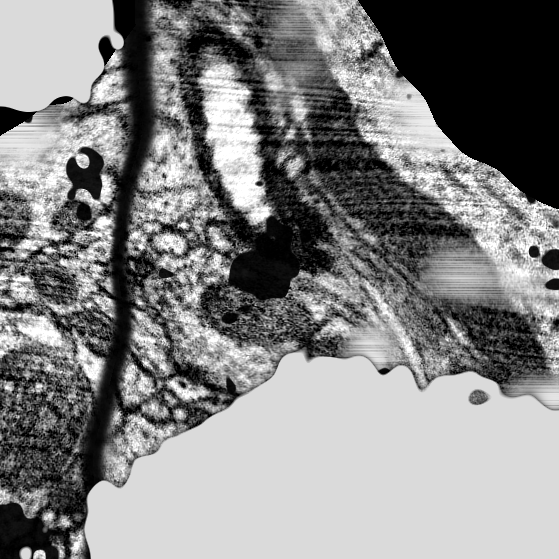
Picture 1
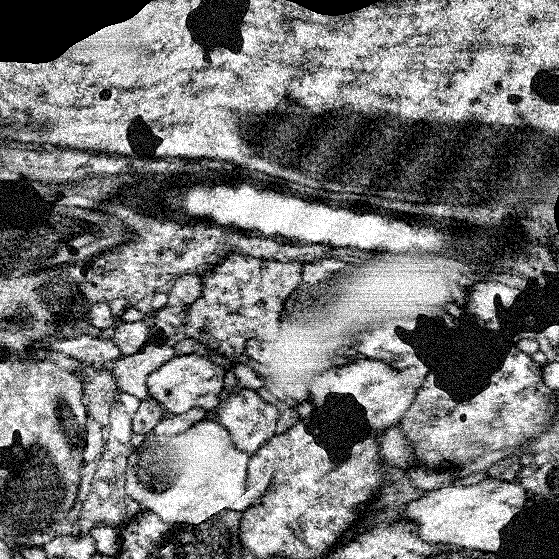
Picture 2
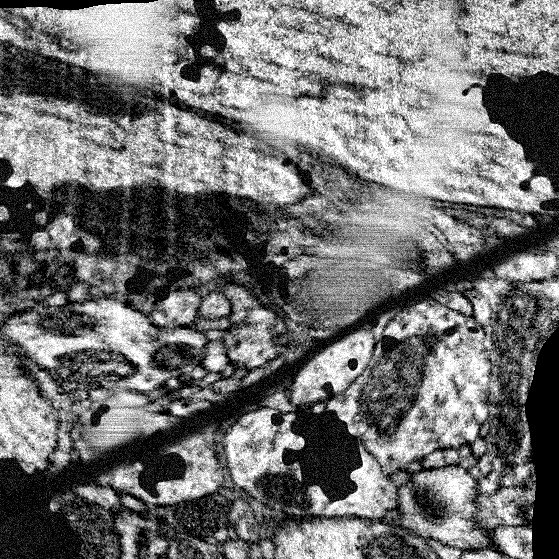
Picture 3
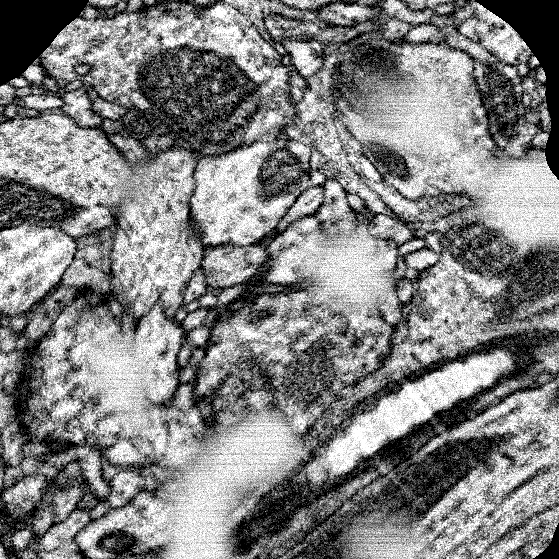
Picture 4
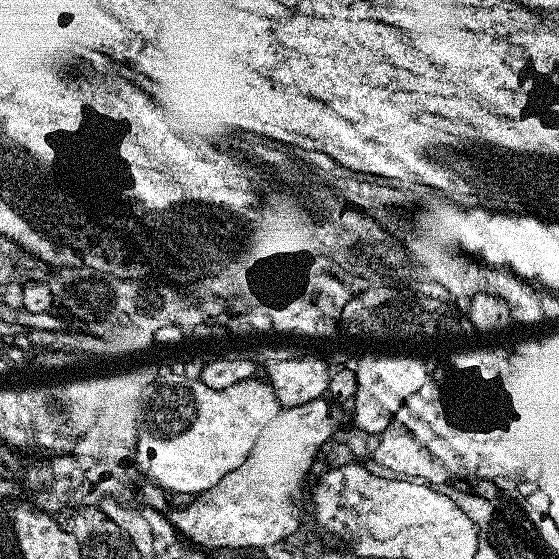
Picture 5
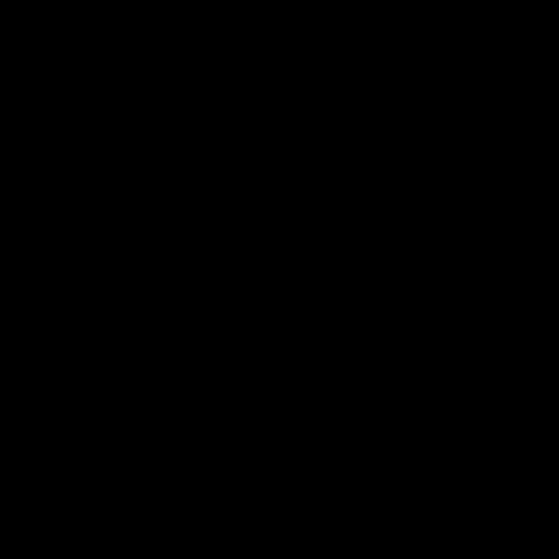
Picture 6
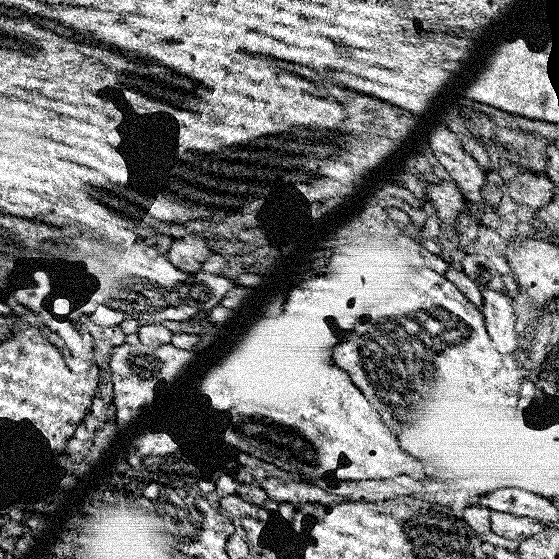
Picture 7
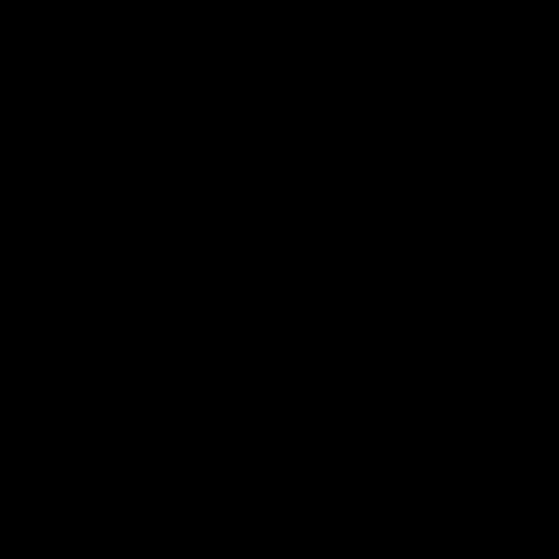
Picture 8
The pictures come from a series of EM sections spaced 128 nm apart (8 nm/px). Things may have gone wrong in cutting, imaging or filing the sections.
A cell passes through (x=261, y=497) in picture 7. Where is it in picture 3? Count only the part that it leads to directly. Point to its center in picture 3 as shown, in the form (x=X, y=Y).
(x=242, y=516)

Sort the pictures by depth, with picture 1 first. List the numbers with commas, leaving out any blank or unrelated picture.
1, 4, 2, 5, 3, 7

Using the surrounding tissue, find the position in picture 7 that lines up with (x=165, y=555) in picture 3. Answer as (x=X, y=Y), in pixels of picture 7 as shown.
(x=152, y=499)

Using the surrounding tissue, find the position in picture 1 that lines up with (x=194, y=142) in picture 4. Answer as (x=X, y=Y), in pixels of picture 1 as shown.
(x=79, y=432)

